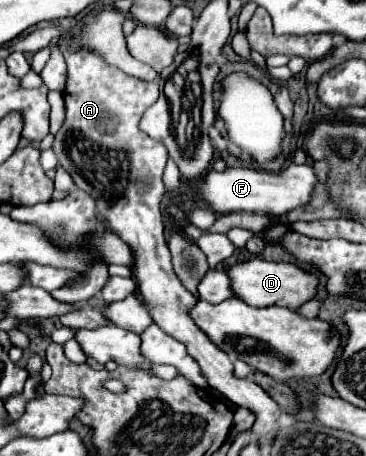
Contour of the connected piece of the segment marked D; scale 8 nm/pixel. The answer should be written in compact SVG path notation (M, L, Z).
M253 258L231 266L227 272L231 276L231 286L235 294L251 306L283 306L297 310L299 306L315 298L319 284L319 276L309 270L303 270L289 262L267 262L261 258Z

